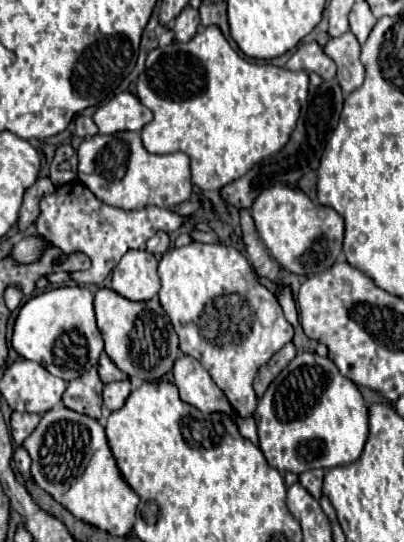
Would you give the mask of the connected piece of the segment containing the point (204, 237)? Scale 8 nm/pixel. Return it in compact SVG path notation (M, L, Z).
M194 229L190 232L190 235L194 241L199 241L201 243L213 244L220 242L219 237L213 231L201 232L197 229Z

